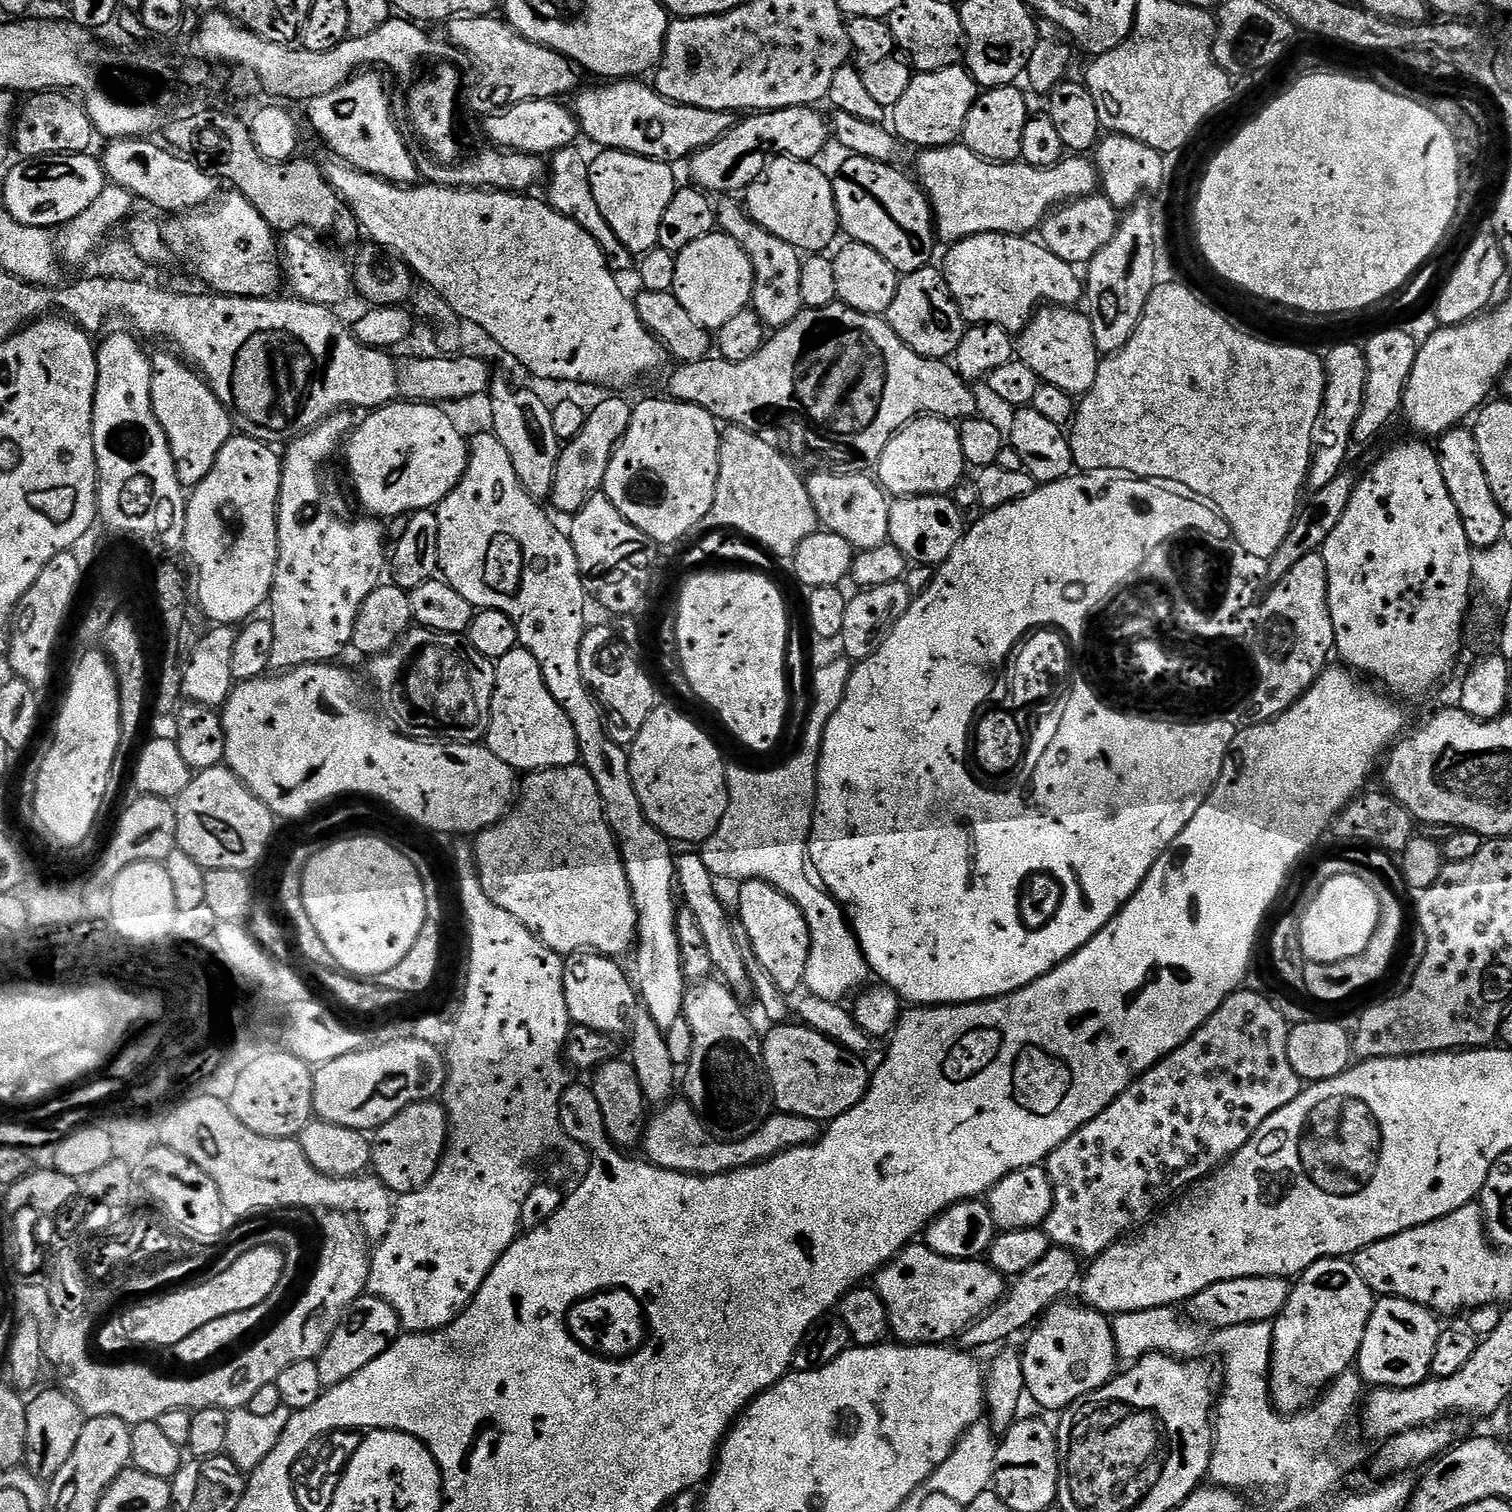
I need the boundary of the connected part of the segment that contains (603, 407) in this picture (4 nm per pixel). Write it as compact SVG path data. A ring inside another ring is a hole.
M608 394L605 400L597 402L585 415L582 430L561 447L556 462L550 503L560 512L575 514L595 492L601 491L610 466L610 458L616 453L616 446L630 426L633 405L623 400L623 395Z

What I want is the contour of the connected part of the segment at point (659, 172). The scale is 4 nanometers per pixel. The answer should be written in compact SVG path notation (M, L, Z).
M604 150L601 156L591 157L588 166L590 190L594 194L594 202L598 202L598 210L602 210L602 218L614 230L618 242L626 246L626 250L633 254L643 254L658 245L658 226L662 224L662 214L666 214L666 206L670 206L670 198L674 198L678 181L673 165L663 164L645 156L636 156L632 152L618 152Z

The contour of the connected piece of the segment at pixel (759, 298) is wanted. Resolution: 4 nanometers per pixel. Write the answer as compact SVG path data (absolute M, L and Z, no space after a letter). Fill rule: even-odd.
M724 198L716 208L716 222L719 231L728 236L748 256L752 267L752 303L751 311L758 314L758 318L764 323L765 329L775 330L785 328L804 308L802 294L798 287L798 278L801 277L800 265L802 263L801 253L790 242L782 242L782 238L774 238L762 226L748 217L747 211L735 199Z

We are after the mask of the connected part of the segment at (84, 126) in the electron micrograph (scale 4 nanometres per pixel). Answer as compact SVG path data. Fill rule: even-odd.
M63 91L37 92L29 95L24 105L18 108L14 120L14 148L21 157L39 158L41 156L66 156L84 154L94 141L92 119L88 117L83 103L72 100L71 95Z

